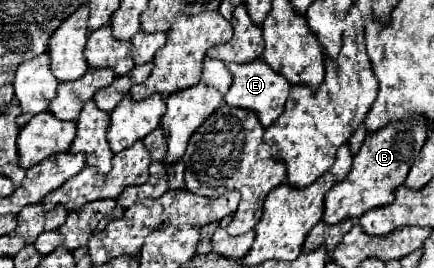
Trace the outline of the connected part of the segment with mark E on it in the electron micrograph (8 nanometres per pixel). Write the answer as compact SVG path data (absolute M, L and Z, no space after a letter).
M262 58L252 60L248 64L228 64L228 70L232 72L234 80L232 80L232 86L230 86L228 94L224 96L224 102L230 104L230 106L240 106L240 108L254 110L264 128L268 124L272 124L284 110L284 104L286 104L286 98L288 98L288 90L290 90L288 80L284 80L284 76L280 76L268 64L264 64Z

